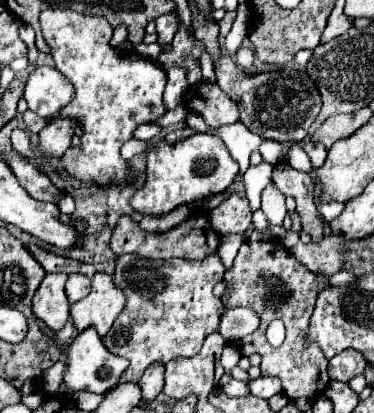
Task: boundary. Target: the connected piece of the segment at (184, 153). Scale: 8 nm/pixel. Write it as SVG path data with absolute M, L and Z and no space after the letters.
M196 133L174 145L166 145L166 141L156 143L148 151L146 169L146 183L130 199L130 205L142 215L164 215L182 203L222 193L238 173L238 163L230 157L222 139L210 133Z

